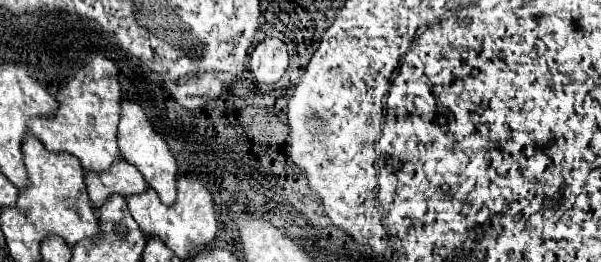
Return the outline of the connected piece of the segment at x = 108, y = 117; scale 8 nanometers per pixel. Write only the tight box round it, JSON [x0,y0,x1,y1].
[29,53,121,171]

